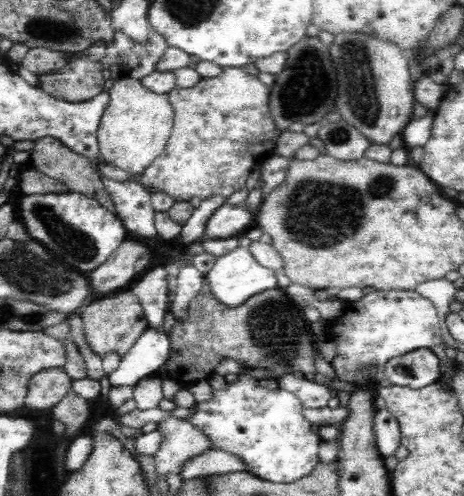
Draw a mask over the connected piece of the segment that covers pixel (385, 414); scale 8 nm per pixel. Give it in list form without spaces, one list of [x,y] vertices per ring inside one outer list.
[[[380,409],[375,415],[373,429],[380,455],[384,458],[394,455],[401,445],[402,431],[400,431],[398,420],[388,409]]]

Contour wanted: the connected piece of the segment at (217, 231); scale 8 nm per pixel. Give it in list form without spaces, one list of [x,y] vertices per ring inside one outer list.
[[[246,202],[239,206],[222,204],[214,210],[205,224],[203,239],[218,239],[224,237],[239,237],[255,225],[254,213],[248,211]]]

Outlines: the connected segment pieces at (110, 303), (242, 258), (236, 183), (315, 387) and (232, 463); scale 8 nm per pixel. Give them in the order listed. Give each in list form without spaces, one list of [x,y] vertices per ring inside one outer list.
[[[122,291],[108,295],[106,298],[93,300],[92,304],[86,306],[86,310],[80,315],[85,341],[92,352],[100,358],[104,358],[108,352],[116,352],[121,359],[124,358],[123,353],[128,352],[136,344],[136,340],[144,334],[147,328],[145,312],[139,298],[131,291]]]
[[[239,246],[226,252],[224,256],[216,257],[213,268],[206,274],[206,281],[209,282],[218,302],[230,308],[244,304],[254,294],[278,288],[275,272],[261,266],[248,248]]]
[[[223,67],[222,72],[211,79],[202,79],[198,84],[195,84],[192,88],[178,88],[174,87],[169,93],[169,103],[173,105],[174,118],[173,129],[170,134],[170,138],[162,155],[158,156],[157,160],[154,160],[148,168],[146,168],[144,174],[140,174],[139,184],[151,194],[154,192],[165,192],[170,195],[174,201],[189,202],[191,198],[199,198],[201,201],[212,199],[219,196],[222,199],[228,199],[233,192],[238,192],[245,187],[250,173],[254,170],[255,166],[263,161],[266,156],[273,154],[276,149],[277,140],[282,132],[276,131],[274,126],[274,119],[270,114],[269,109],[269,90],[271,87],[264,85],[256,75],[248,74],[242,70],[242,68],[230,68]]]
[[[286,374],[282,375],[277,382],[284,390],[293,392],[300,399],[302,408],[308,406],[322,408],[327,406],[331,398],[328,387],[316,382],[308,383],[307,379],[302,376]]]
[[[210,448],[186,462],[180,475],[182,480],[194,480],[210,474],[244,471],[249,472],[246,465],[235,454]]]

